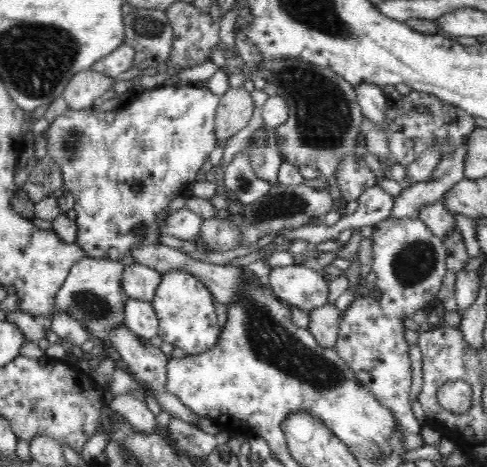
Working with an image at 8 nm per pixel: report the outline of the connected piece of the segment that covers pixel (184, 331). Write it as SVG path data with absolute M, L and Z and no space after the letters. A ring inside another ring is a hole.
M188 271L164 273L151 300L158 315L160 338L188 354L203 353L212 348L221 333L218 316L214 312L214 299L212 291Z

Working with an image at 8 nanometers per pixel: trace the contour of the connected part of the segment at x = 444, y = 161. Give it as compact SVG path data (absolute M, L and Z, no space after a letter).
M465 142L460 148L456 147L450 156L443 157L428 180L418 182L418 184L403 190L395 198L394 207L388 217L393 219L414 218L418 216L424 206L441 201L454 184L465 178L464 168L467 152L467 142Z

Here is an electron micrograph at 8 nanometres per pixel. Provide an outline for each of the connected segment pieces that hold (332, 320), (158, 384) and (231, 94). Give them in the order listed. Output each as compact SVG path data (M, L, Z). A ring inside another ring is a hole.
M326 302L321 307L312 309L309 313L308 330L316 337L316 341L322 347L334 349L341 321L338 307Z
M126 325L114 327L109 332L107 347L118 357L120 364L124 368L128 368L128 371L130 371L140 383L144 383L144 386L152 389L153 394L155 394L157 410L165 410L170 413L171 418L180 418L180 420L184 420L184 422L198 427L198 415L192 413L174 394L171 394L165 389L165 382L167 381L166 364L168 364L168 360L171 359L171 355L164 354L164 352L160 350L160 347L150 345L148 341L138 337L138 335L128 329Z
M244 87L229 88L220 97L216 112L217 145L224 149L229 138L242 131L252 119L254 101L251 93Z

